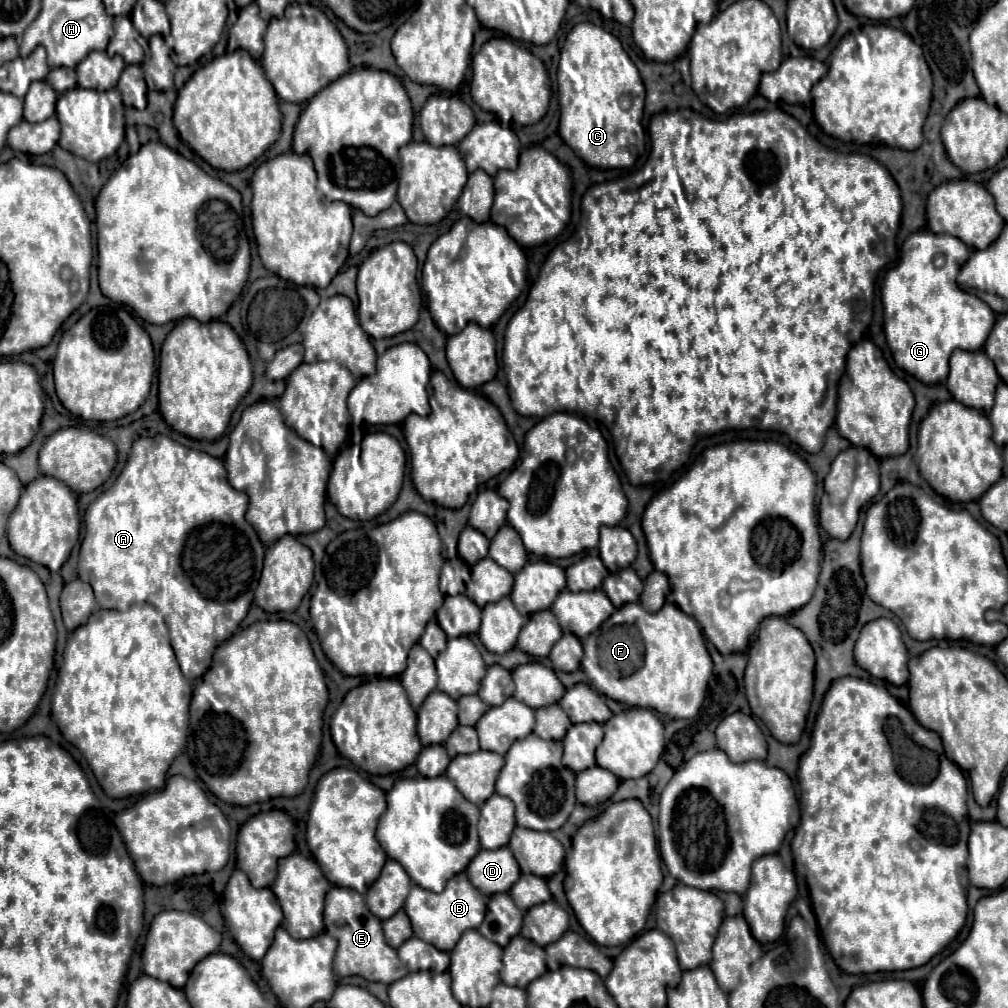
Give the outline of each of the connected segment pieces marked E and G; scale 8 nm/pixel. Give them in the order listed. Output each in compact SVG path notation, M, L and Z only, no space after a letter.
M330 888L326 894L324 926L326 932L338 940L338 950L334 956L334 972L338 976L362 976L368 982L392 984L408 974L408 968L398 960L396 950L384 942L380 920L376 920L366 908L364 896L352 888Z
M920 230L906 238L898 264L888 270L884 278L882 304L886 344L896 366L922 384L932 386L946 382L952 352L956 348L978 352L994 326L996 314L992 308L978 300L978 296L962 292L956 284L958 268L962 268L968 256L970 248L956 236Z

